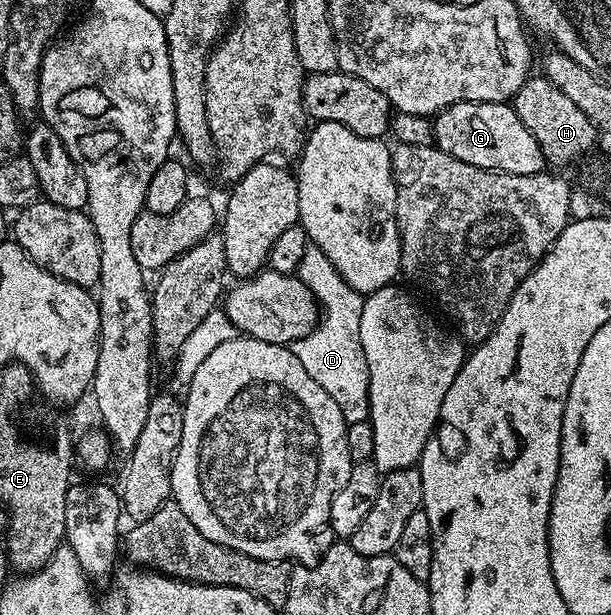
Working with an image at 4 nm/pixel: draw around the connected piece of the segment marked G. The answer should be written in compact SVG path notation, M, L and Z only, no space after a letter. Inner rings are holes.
M504 102L452 104L433 115L432 125L434 145L448 152L448 156L464 160L464 164L516 176L532 176L547 169L546 157L544 152L540 152L540 144L536 144L532 132L520 124L520 116L516 116L513 105Z

